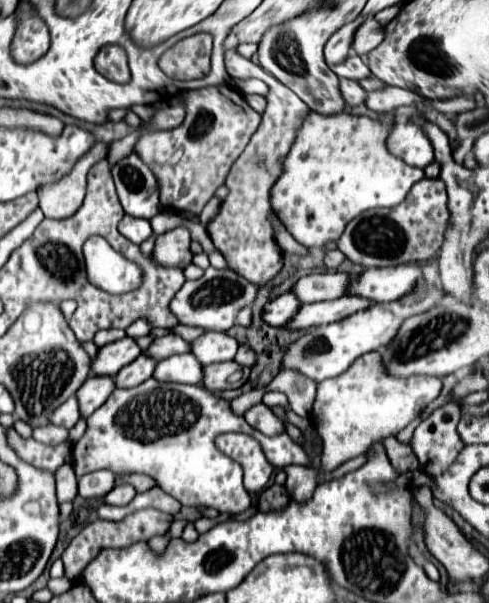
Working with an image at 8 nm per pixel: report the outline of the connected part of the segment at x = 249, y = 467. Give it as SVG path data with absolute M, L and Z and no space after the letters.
M219 434L215 446L243 466L243 486L247 492L259 492L267 486L273 466L261 452L261 446L245 434Z

